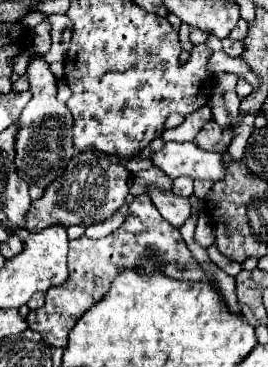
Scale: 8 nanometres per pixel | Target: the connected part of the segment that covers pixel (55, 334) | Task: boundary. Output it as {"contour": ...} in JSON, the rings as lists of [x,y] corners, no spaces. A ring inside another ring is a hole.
{"contour":[[[144,193],[144,195],[138,195],[130,203],[130,211],[122,227],[110,233],[108,237],[104,239],[80,237],[80,239],[70,241],[70,251],[68,251],[70,275],[66,283],[62,283],[62,287],[52,287],[48,291],[46,303],[42,309],[30,311],[28,327],[38,331],[48,345],[66,347],[68,333],[72,331],[76,321],[92,305],[104,299],[104,295],[110,291],[114,277],[118,277],[126,269],[136,271],[140,275],[154,275],[160,263],[164,263],[164,273],[170,277],[190,279],[190,281],[208,281],[206,273],[202,271],[202,267],[196,263],[196,259],[188,251],[178,229],[170,227],[170,223],[162,219],[162,215],[158,213],[150,197]],[[182,259],[186,259],[186,263]]]}

